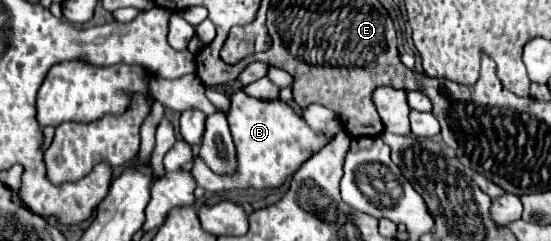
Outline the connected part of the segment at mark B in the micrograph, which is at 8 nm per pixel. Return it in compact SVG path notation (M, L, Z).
M236 91L230 95L230 103L228 123L236 143L236 171L228 175L216 175L208 165L204 165L200 157L194 157L190 171L196 185L210 193L230 189L278 189L302 167L302 163L306 163L318 149L330 143L330 139L326 139L322 133L310 129L306 121L282 99L262 101Z

